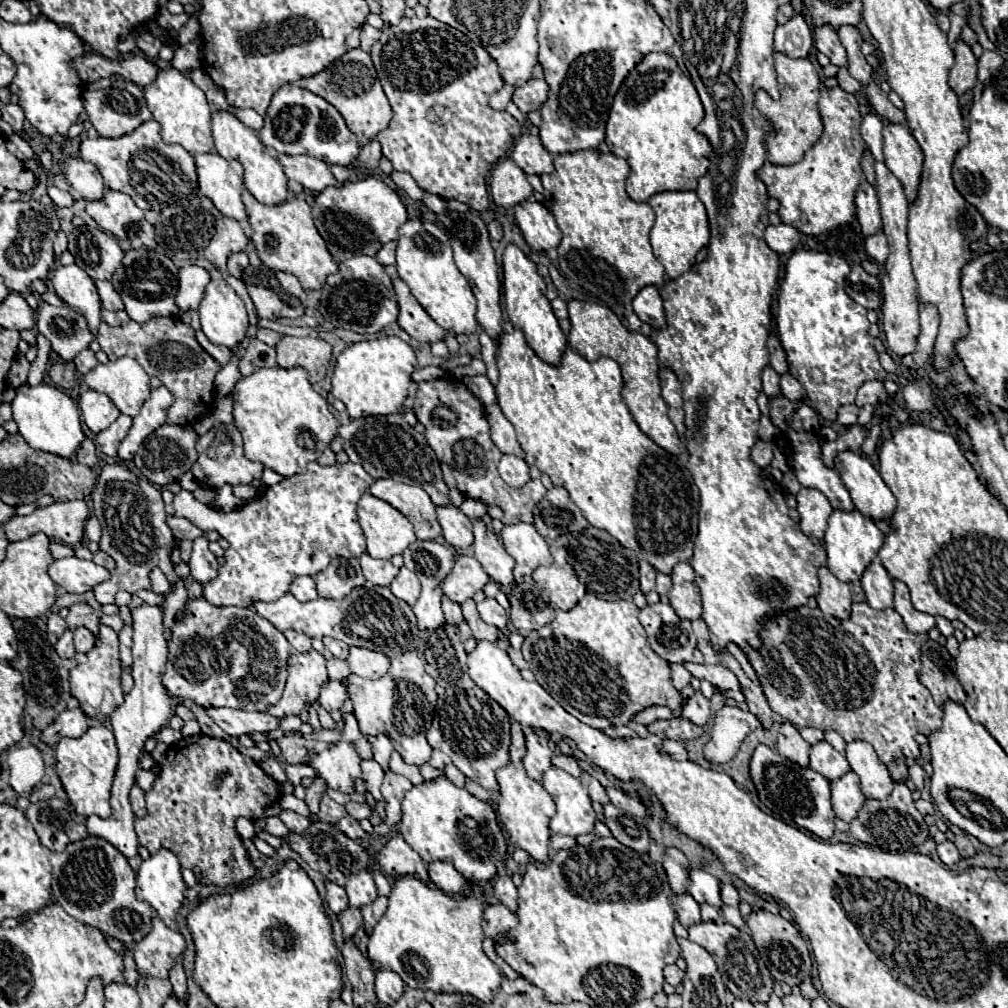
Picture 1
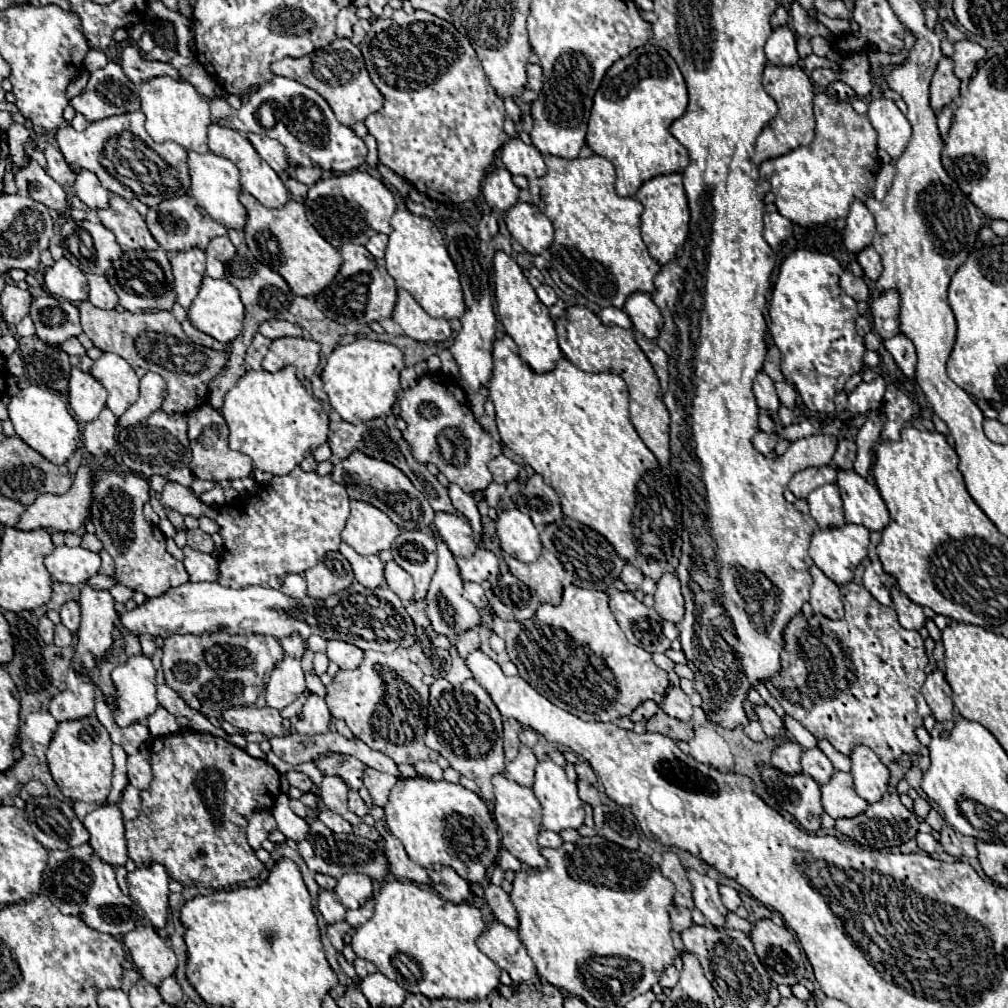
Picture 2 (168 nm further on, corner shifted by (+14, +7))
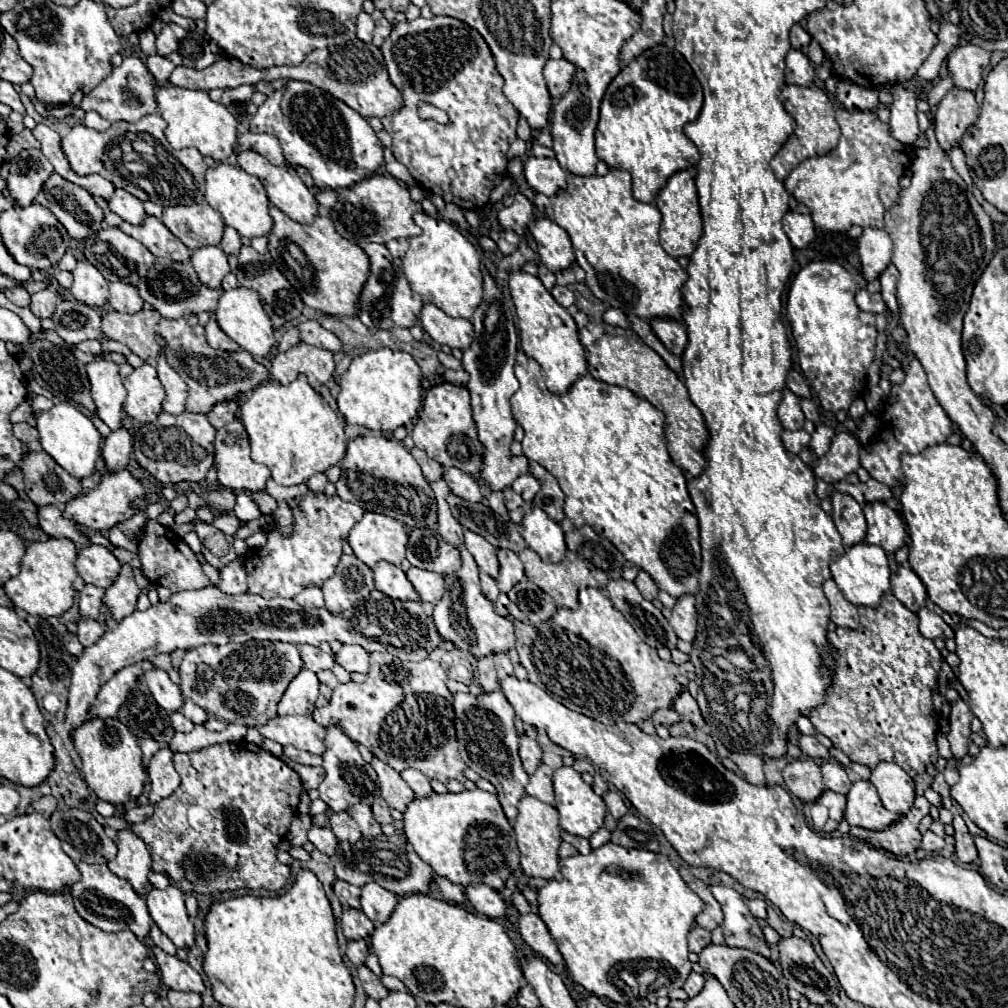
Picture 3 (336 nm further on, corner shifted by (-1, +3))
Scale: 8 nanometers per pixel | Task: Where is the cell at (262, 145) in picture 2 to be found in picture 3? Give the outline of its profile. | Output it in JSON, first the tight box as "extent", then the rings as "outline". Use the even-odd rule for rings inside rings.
{"extent":[234,133,286,165],"outline":[[[242,133],[242,135],[238,135],[234,155],[238,155],[240,151],[256,151],[274,165],[286,163],[284,155],[280,151],[278,139],[274,135],[268,135],[268,133]]]}

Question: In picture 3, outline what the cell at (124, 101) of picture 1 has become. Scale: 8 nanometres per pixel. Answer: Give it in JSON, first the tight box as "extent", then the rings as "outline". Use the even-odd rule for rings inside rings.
{"extent":[80,57,156,121],"outline":[[[124,57],[120,67],[114,67],[112,75],[106,77],[94,91],[90,91],[82,103],[80,109],[84,111],[96,111],[108,121],[138,121],[140,117],[148,113],[156,113],[156,81],[152,79],[152,73],[138,57]]]}

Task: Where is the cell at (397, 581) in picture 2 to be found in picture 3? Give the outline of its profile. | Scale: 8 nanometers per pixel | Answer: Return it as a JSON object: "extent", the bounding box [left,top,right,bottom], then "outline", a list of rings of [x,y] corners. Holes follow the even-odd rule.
{"extent":[406,567,444,603],"outline":[[[410,567],[406,575],[408,575],[410,583],[414,585],[414,589],[418,591],[420,601],[438,603],[442,599],[442,595],[444,595],[444,577],[440,573]]]}

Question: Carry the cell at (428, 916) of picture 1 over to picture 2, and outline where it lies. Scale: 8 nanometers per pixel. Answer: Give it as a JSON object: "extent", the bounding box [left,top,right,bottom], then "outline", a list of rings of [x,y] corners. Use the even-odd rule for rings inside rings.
{"extent":[351,879,499,1001],"outline":[[[391,879],[381,887],[373,917],[357,927],[351,945],[357,957],[371,961],[387,979],[399,983],[409,993],[421,993],[429,999],[451,997],[459,1001],[483,1001],[499,985],[499,967],[475,945],[475,937],[483,929],[485,923],[475,905],[451,903],[429,887],[419,887],[413,881]]]}

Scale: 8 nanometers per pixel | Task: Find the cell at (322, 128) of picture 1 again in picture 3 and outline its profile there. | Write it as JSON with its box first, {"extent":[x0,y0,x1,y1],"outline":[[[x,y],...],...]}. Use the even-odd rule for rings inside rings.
{"extent":[250,81,384,191],"outline":[[[288,81],[284,89],[274,91],[250,119],[250,131],[276,135],[286,161],[306,167],[318,191],[348,189],[384,163],[380,139],[368,121],[344,101],[304,81]]]}

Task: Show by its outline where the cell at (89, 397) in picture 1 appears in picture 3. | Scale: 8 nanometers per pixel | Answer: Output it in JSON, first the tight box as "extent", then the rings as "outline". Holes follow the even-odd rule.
{"extent":[86,357,126,431],"outline":[[[96,357],[86,365],[90,383],[92,383],[92,399],[98,407],[98,417],[116,431],[122,427],[122,403],[126,399],[126,389],[122,385],[122,377],[118,373],[118,363],[110,359]]]}

